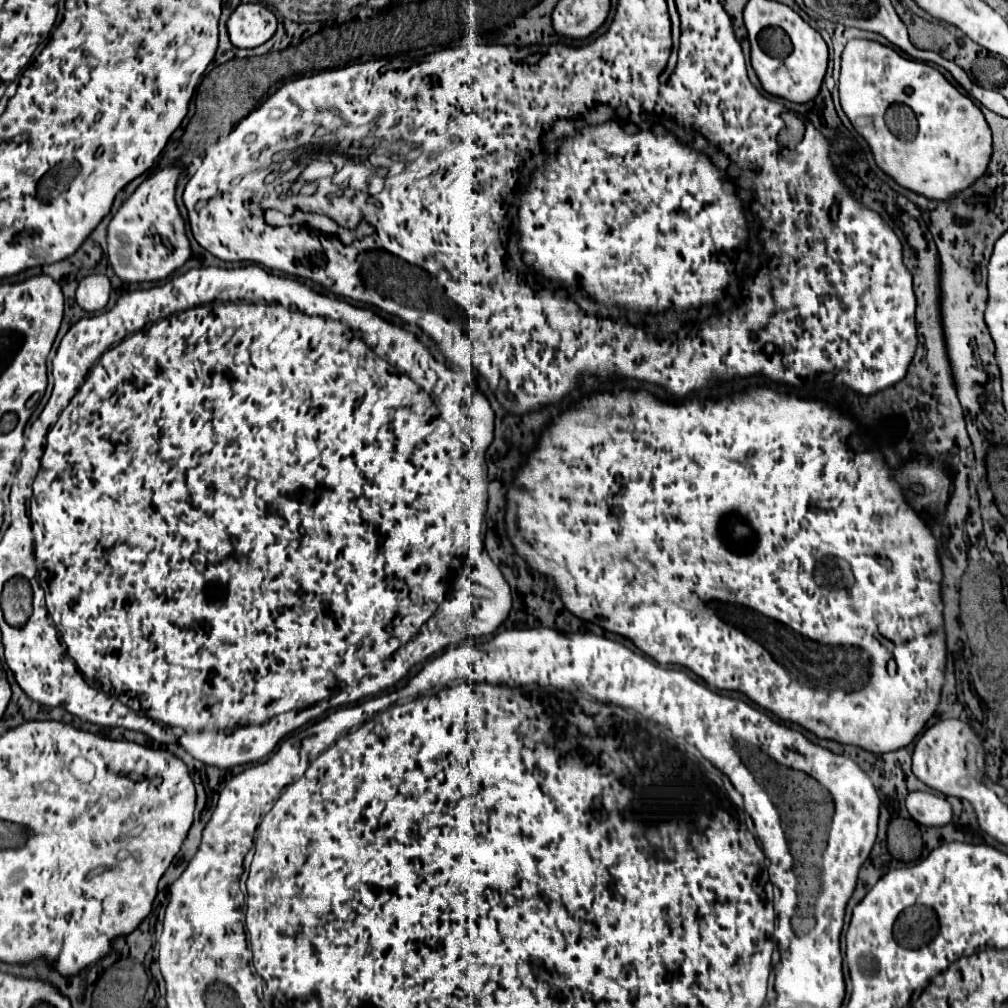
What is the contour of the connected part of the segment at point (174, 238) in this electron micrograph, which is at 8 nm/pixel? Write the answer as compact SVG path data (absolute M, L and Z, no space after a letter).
M170 163L146 179L118 209L108 225L108 259L114 273L126 283L160 281L190 259L186 221L176 205L176 185L184 165Z

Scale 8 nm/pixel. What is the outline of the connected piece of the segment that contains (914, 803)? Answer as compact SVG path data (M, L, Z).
M914 791L906 797L906 809L910 817L926 827L942 827L948 825L952 819L950 803L934 793L928 791Z

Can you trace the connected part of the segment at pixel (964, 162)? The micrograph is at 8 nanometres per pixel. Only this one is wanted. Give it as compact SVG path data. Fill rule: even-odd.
M852 39L842 53L842 71L840 71L838 89L840 89L840 105L850 123L854 125L854 129L868 141L876 165L886 175L890 175L900 187L910 189L926 199L948 201L952 195L974 185L974 181L986 173L992 155L990 127L982 111L972 103L972 99L962 95L950 81L946 81L946 77L936 67L908 59L896 53L892 47L880 45L876 41ZM892 103L908 103L916 113L920 131L912 141L894 137L886 127L884 113Z

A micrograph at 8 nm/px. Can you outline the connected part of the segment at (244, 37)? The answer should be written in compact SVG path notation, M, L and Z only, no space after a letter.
M260 3L238 5L226 21L228 37L234 47L252 49L268 41L276 31L274 13Z

